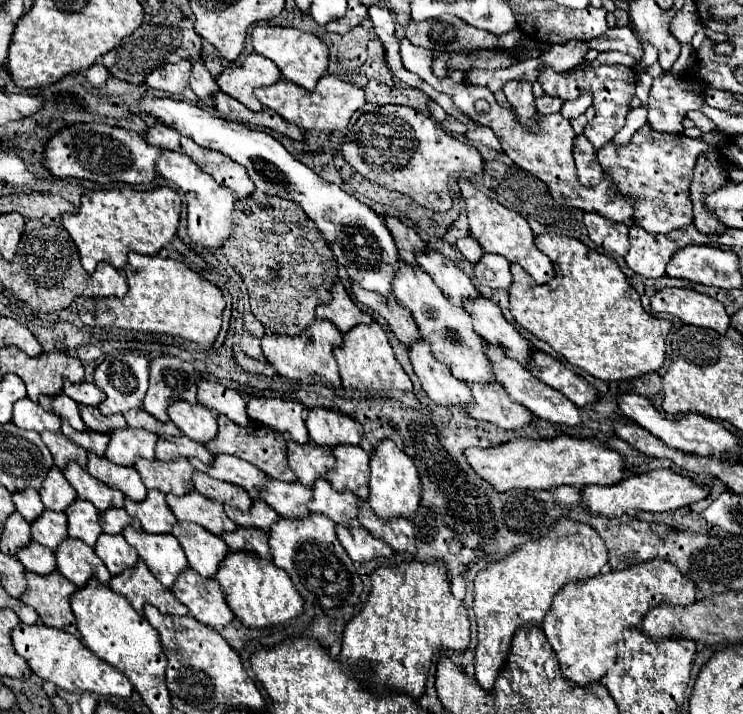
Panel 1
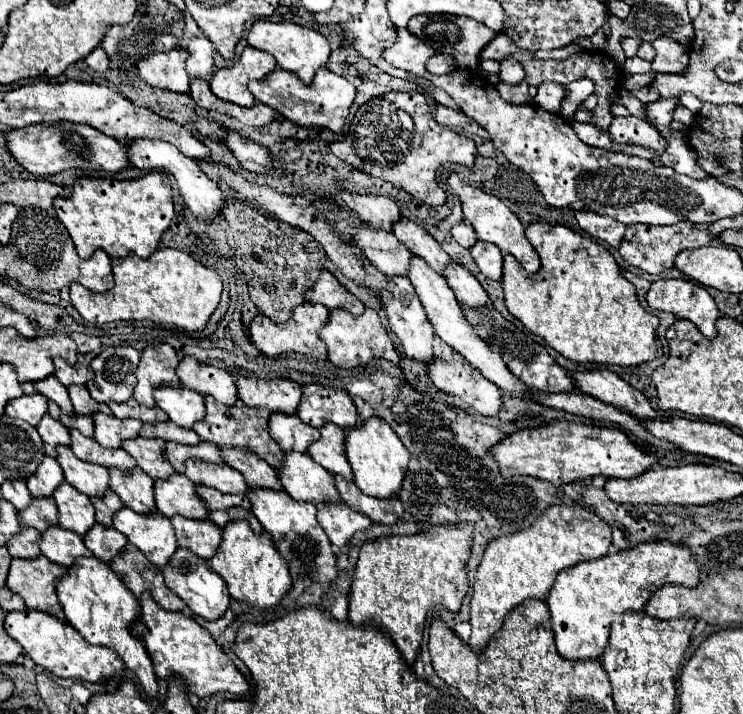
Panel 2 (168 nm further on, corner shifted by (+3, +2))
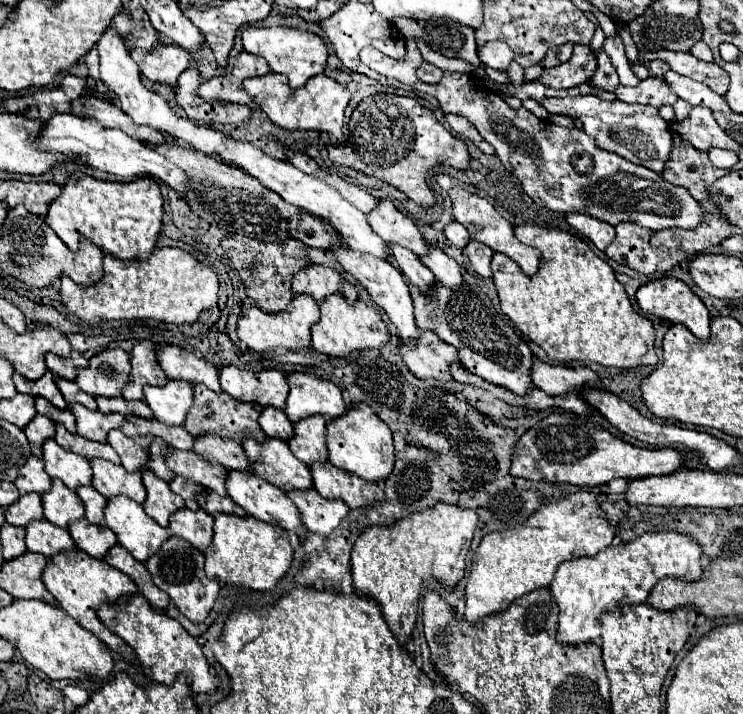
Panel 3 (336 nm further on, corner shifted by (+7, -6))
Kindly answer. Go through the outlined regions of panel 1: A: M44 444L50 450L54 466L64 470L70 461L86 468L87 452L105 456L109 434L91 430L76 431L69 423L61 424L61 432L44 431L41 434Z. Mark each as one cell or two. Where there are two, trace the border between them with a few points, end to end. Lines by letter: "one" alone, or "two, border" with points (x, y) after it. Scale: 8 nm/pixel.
A: two, border (61, 433), (79, 444), (86, 452)

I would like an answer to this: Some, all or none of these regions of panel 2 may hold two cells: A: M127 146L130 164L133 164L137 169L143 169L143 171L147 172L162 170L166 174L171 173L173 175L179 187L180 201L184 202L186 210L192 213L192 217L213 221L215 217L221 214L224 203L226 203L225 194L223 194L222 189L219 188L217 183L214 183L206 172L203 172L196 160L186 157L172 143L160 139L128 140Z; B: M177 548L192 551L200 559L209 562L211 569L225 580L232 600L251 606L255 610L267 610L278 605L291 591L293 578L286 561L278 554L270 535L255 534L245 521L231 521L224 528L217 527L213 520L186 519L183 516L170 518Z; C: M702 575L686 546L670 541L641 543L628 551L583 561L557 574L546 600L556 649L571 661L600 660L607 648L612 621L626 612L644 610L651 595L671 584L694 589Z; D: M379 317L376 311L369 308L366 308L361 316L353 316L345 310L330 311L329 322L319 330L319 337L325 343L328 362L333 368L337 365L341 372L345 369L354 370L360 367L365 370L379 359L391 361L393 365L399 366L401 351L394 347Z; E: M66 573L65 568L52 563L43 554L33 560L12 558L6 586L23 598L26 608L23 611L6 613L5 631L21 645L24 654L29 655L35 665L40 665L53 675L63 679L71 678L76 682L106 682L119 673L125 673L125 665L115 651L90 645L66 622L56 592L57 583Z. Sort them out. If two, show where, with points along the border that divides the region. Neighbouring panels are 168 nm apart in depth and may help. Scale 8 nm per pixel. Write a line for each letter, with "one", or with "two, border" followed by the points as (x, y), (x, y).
A: one
B: two, border (222, 528), (221, 540), (216, 551), (207, 560)
C: one
D: one
E: two, border (26, 608), (48, 612), (65, 622)

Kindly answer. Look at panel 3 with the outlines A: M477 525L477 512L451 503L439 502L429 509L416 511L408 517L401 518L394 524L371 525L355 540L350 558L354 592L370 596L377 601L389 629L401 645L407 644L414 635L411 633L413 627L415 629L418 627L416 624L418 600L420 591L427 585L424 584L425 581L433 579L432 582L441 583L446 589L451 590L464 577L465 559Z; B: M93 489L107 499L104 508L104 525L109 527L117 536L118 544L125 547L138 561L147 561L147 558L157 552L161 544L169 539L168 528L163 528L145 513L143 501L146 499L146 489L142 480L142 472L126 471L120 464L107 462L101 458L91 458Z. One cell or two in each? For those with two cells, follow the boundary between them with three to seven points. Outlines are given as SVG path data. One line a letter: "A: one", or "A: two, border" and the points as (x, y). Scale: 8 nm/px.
A: one
B: two, border (107, 499), (113, 495), (126, 495), (141, 504)

